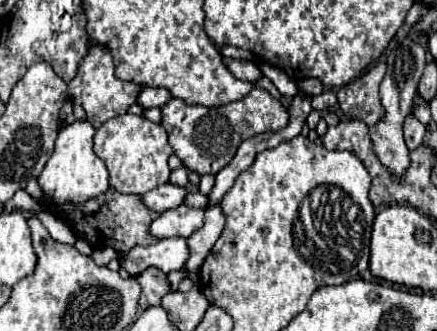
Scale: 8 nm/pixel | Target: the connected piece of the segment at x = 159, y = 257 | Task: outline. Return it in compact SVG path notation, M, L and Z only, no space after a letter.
M183 237L161 239L149 247L135 247L121 259L121 267L129 271L131 277L141 273L147 267L157 267L163 273L179 271L189 259L189 247Z

